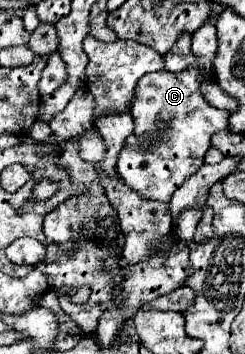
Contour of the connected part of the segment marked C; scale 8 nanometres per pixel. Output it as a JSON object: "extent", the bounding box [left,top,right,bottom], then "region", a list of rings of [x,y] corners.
{"extent":[117,21,229,203],"region":[[[213,21],[195,31],[191,53],[195,55],[191,69],[181,73],[147,73],[137,83],[133,95],[131,113],[135,129],[125,139],[125,145],[117,155],[117,173],[145,199],[167,203],[173,197],[177,185],[181,185],[183,179],[191,177],[203,165],[203,155],[211,147],[211,135],[229,127],[229,111],[211,107],[199,91],[201,83],[215,81],[213,57],[217,53],[217,33]]]}

